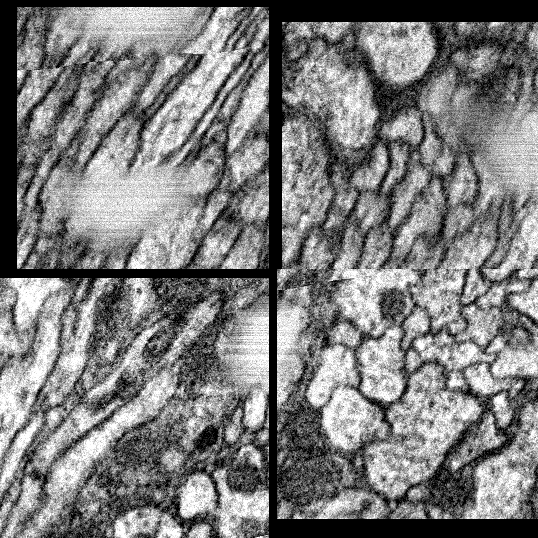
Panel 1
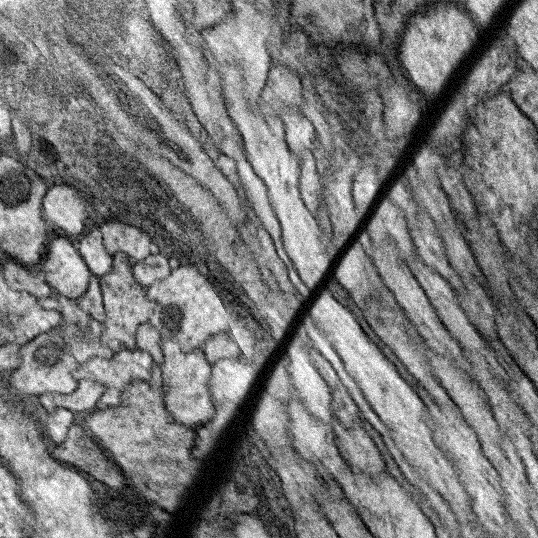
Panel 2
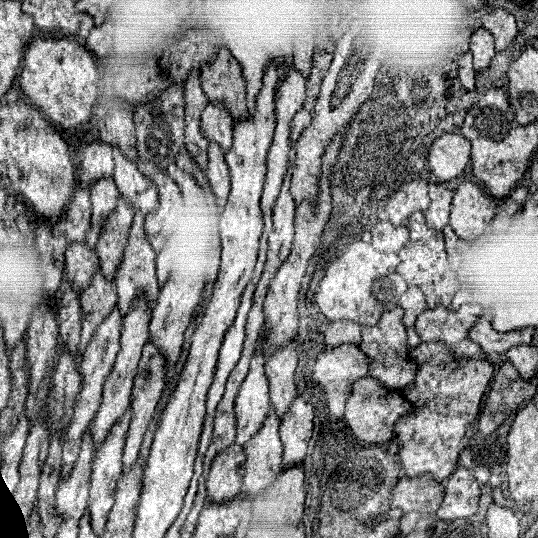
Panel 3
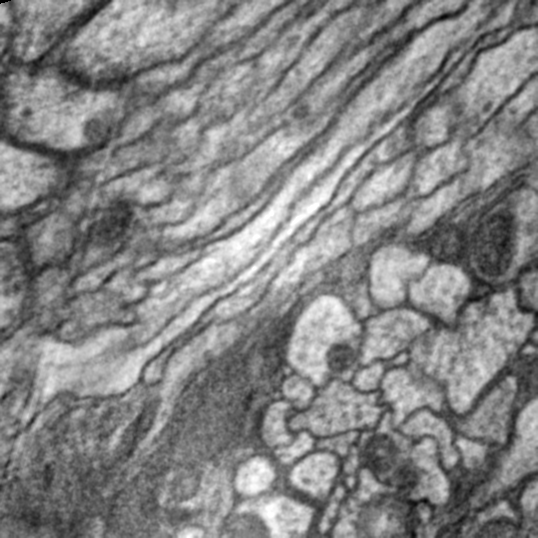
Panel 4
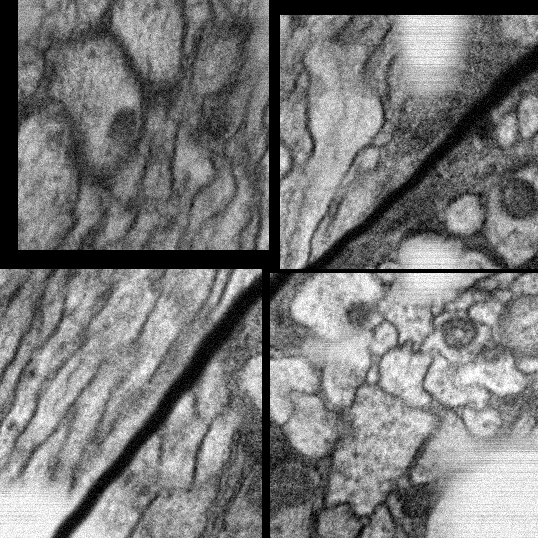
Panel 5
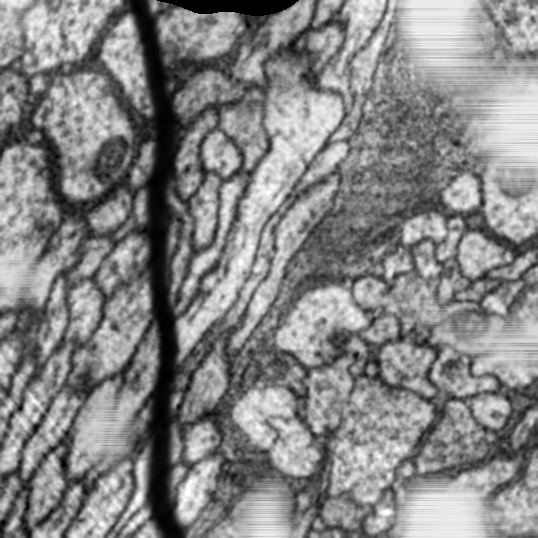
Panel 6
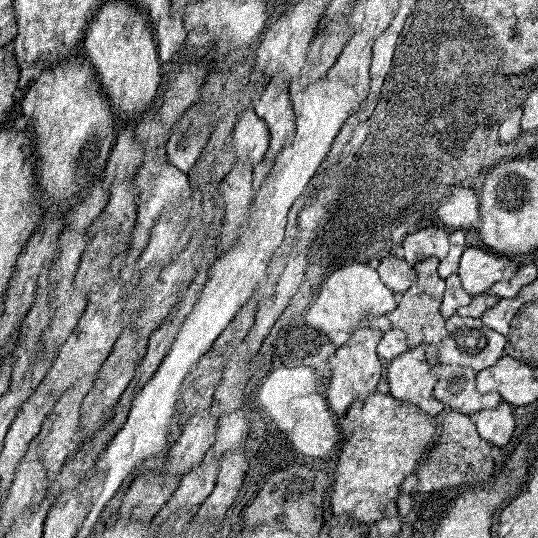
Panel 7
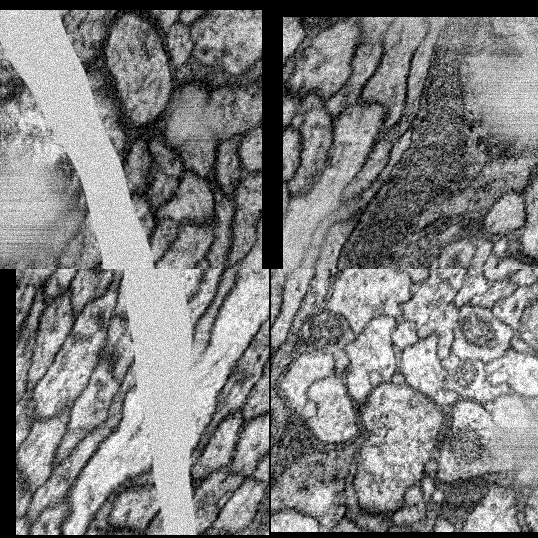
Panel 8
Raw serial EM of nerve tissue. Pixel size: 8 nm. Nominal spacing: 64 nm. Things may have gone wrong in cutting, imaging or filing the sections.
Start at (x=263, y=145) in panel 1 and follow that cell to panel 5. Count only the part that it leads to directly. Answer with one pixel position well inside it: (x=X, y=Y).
(x=176, y=469)

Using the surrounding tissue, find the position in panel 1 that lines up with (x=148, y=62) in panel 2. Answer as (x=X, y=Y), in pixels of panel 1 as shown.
(x=127, y=318)

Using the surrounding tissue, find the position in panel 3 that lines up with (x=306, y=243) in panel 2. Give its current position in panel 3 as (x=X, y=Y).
(x=239, y=226)

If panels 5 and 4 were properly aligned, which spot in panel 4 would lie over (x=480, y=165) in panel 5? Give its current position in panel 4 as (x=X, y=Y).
(x=209, y=501)

